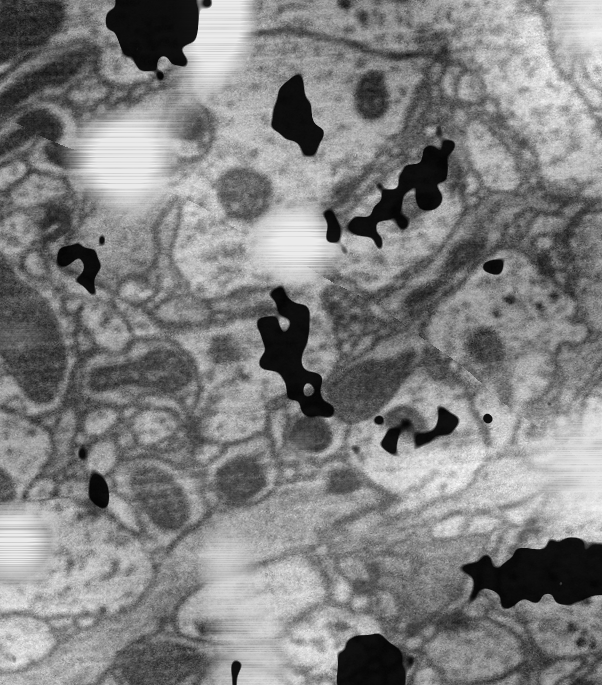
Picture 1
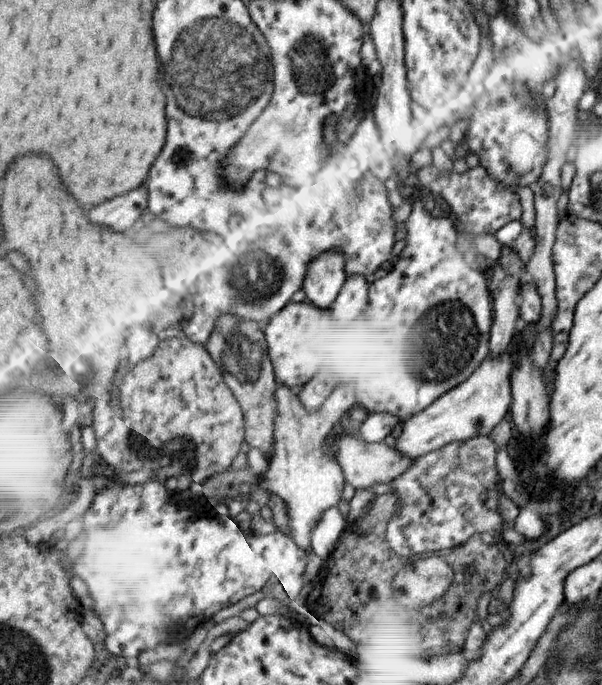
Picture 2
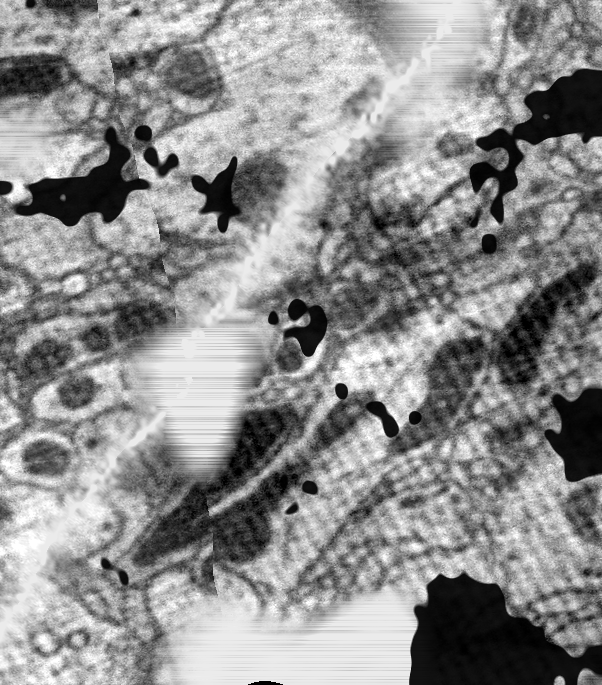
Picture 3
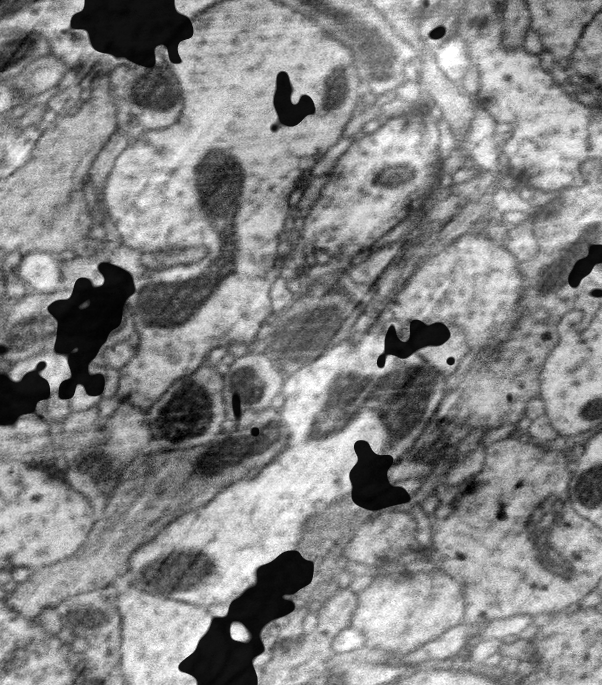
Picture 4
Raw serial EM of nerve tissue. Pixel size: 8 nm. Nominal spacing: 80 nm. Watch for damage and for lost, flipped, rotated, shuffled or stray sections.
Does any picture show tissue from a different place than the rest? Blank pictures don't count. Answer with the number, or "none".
2

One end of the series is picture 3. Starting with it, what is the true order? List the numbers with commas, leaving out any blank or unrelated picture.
3, 4, 1

